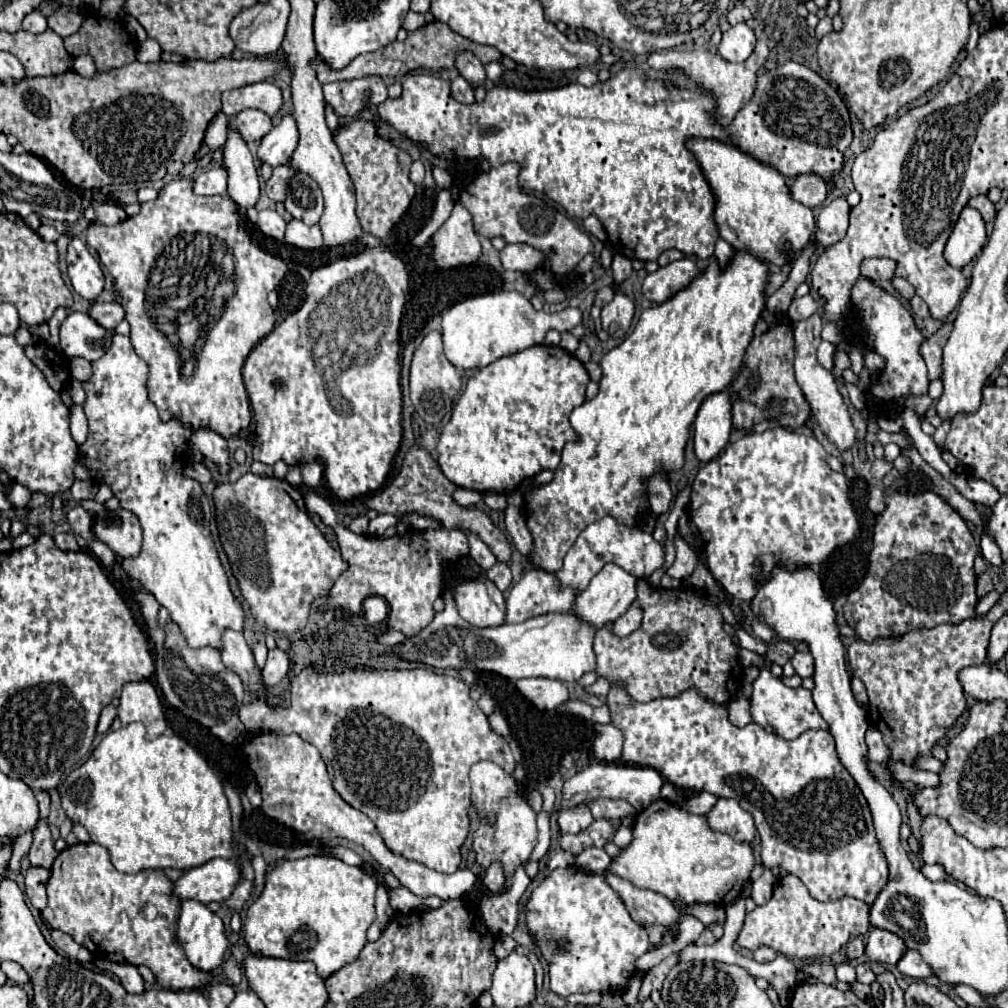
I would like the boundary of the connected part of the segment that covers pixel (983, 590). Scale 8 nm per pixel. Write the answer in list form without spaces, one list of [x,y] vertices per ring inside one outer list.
[[[981,574],[979,578],[977,578],[977,598],[981,600],[987,592],[991,592],[993,590],[993,582],[991,582],[991,578],[989,578],[989,574]]]

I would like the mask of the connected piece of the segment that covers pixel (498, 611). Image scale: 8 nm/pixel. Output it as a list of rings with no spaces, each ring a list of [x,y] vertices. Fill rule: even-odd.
[[[487,578],[469,580],[455,588],[455,604],[463,620],[471,626],[505,624],[505,598]]]

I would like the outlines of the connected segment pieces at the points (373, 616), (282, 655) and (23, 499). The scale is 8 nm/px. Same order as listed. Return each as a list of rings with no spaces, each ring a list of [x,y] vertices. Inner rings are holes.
[[[369,596],[363,602],[363,616],[367,622],[383,622],[387,618],[387,604],[381,596]]]
[[[275,648],[275,650],[269,650],[269,656],[267,656],[267,664],[263,668],[263,682],[271,688],[271,686],[277,686],[285,674],[289,670],[289,656],[287,652]]]
[[[13,484],[13,488],[11,488],[11,492],[9,492],[9,500],[11,500],[11,504],[15,506],[15,508],[23,508],[23,506],[27,506],[29,502],[31,502],[31,490],[27,488],[27,486],[23,486],[23,484]]]

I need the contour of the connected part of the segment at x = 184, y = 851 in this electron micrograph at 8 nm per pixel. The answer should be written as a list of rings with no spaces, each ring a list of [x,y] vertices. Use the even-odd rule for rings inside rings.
[[[141,722],[107,732],[91,758],[65,778],[63,788],[61,804],[67,816],[81,822],[91,840],[111,852],[111,862],[119,872],[135,874],[149,868],[191,870],[217,856],[225,860],[233,858],[231,810],[221,780],[197,750],[176,734],[163,734],[147,742]]]

